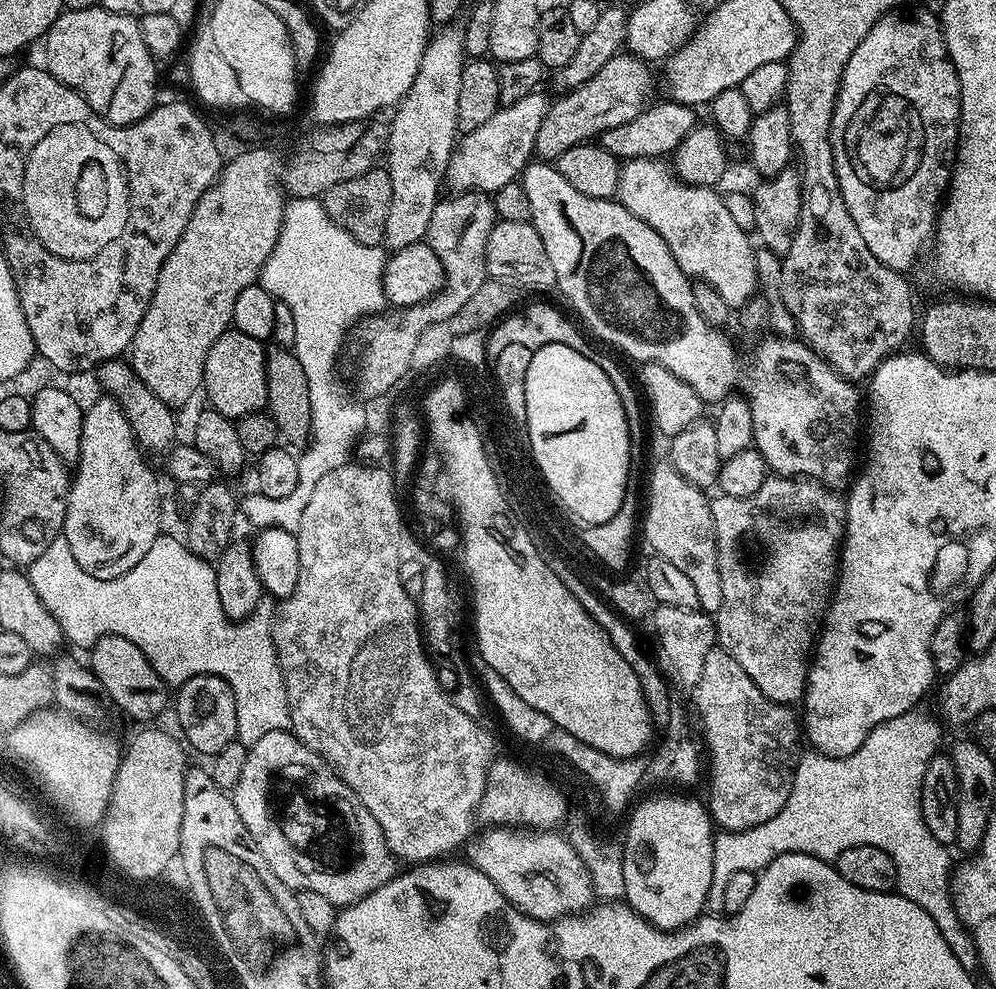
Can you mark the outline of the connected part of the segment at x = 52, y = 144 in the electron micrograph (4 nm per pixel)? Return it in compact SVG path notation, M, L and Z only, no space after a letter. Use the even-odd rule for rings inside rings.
M78 124L54 126L46 138L38 138L27 149L22 178L22 198L27 227L35 239L42 242L52 253L60 258L81 260L84 257L84 216L80 209L80 175L84 165L84 128Z

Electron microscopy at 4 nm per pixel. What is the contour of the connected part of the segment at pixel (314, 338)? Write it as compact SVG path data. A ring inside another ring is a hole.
M292 198L285 203L284 206L284 224L280 228L278 234L278 242L274 246L274 250L270 254L270 258L266 258L266 262L260 268L259 283L264 287L269 294L279 303L290 306L290 314L294 314L294 330L296 331L296 342L294 351L298 358L299 364L302 365L302 370L306 373L306 386L310 386L310 426L312 427L311 437L303 449L302 455L298 459L298 486L294 486L294 491L286 494L286 498L266 498L259 494L248 496L245 500L241 499L238 504L239 511L244 512L244 516L253 524L253 529L263 530L266 528L281 528L287 532L294 532L299 530L302 522L302 513L306 510L306 505L310 503L310 494L314 494L314 486L318 486L318 482L322 478L326 478L326 474L330 474L330 470L338 470L344 464L349 463L353 457L354 449L357 447L358 441L365 435L366 429L369 427L370 412L359 404L361 401L357 399L351 391L350 393L344 389L342 381L336 377L336 359L340 356L340 347L344 344L344 339L349 339L350 333L355 329L357 320L365 316L374 316L378 312L385 311L386 301L384 299L384 262L386 259L386 252L380 246L366 246L362 242L358 242L354 238L350 238L350 234L346 234L346 230L342 230L342 226L338 226L330 218L330 214L326 214L323 203L316 198Z

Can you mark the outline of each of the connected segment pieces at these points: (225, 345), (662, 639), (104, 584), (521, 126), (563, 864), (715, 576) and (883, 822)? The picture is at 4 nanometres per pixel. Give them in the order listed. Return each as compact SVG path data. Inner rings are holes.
M235 330L222 333L218 342L210 346L210 354L206 354L202 388L205 393L208 391L212 403L209 405L224 416L239 418L265 411L268 407L265 341Z
M665 604L653 607L650 612L652 632L656 635L654 663L669 685L681 684L685 690L696 687L702 678L702 666L706 666L706 654L717 643L716 626L707 611L694 608L675 608Z
M62 534L54 538L54 542L50 542L50 546L46 546L32 564L27 565L26 575L30 586L34 586L34 594L38 594L48 615L58 622L69 645L77 644L88 650L103 636L126 638L134 642L142 654L146 654L150 666L154 666L161 680L169 686L179 686L195 676L221 676L234 694L238 714L236 735L243 744L250 746L273 730L291 729L288 688L280 672L272 637L273 601L262 598L245 620L228 620L222 610L222 602L218 602L215 567L207 559L195 556L183 539L175 540L168 534L154 538L150 550L146 550L146 554L142 554L142 558L133 568L126 570L126 574L103 580L86 574L86 570L74 562L70 542L66 542Z
M537 90L526 94L526 98L513 104L505 104L478 130L465 132L459 137L458 143L452 149L452 157L448 160L446 173L447 187L452 187L457 193L482 192L491 194L497 192L506 182L517 179L528 167L536 151L536 139L542 122L548 116L549 97L544 97L543 91Z
M492 826L478 836L469 839L466 845L467 863L486 874L524 915L551 922L593 907L591 876L559 831Z
M671 462L656 464L652 468L652 473L646 476L646 504L648 500L648 513L642 516L642 536L648 539L648 544L653 549L655 555L666 558L666 562L673 564L682 574L686 574L687 580L694 585L694 590L698 593L700 608L715 614L722 606L722 585L718 566L718 546L715 540L715 522L712 517L712 506L705 489L696 488L678 470L674 470Z
M920 711L904 712L874 726L866 742L862 742L862 746L849 756L822 756L815 750L809 751L809 756L808 753L801 755L796 763L790 798L783 810L770 818L770 822L737 832L717 831L714 835L714 878L707 911L712 914L724 912L722 890L726 888L730 874L738 874L738 870L759 873L760 869L774 862L774 858L791 852L810 854L819 860L832 862L842 854L842 850L850 850L850 846L878 846L878 850L886 850L894 862L895 891L910 898L914 906L922 906L922 910L934 918L934 926L938 926L938 934L946 938L946 946L950 946L954 958L958 958L964 968L975 969L978 964L976 946L972 943L972 935L958 918L952 901L954 859L948 853L951 852L949 845L938 842L922 818L922 777L926 775L926 766L930 766L930 758L938 755L939 748L936 747L940 744L941 725L932 721L930 713Z

